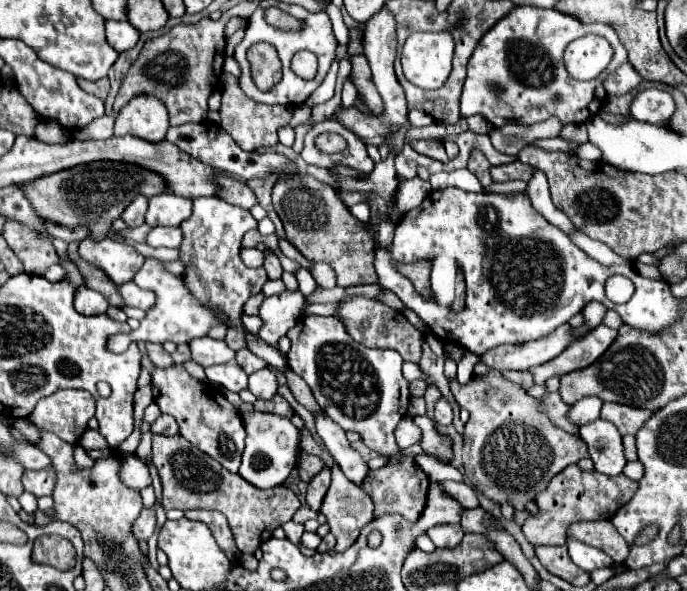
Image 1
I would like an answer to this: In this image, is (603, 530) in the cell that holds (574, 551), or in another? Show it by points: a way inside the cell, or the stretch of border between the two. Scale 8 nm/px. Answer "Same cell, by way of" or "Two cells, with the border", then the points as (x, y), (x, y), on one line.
Two cells, with the border (567, 540), (580, 540), (586, 545), (598, 548), (605, 554), (608, 554), (614, 560), (614, 563)

